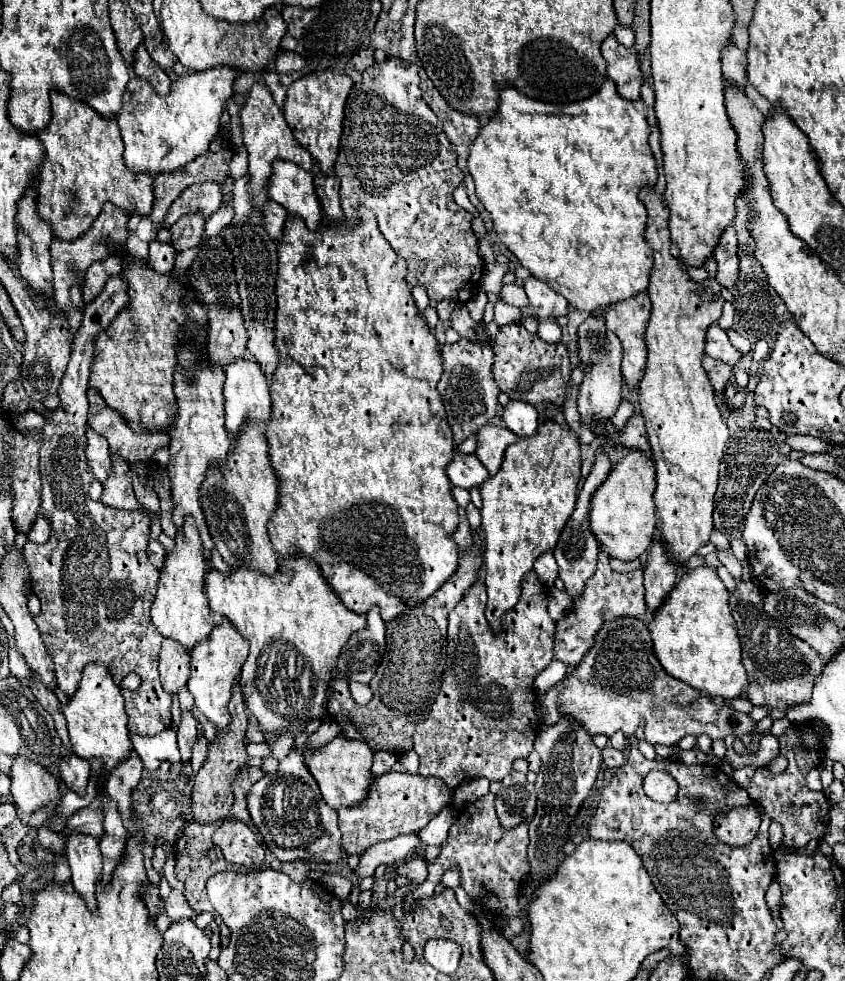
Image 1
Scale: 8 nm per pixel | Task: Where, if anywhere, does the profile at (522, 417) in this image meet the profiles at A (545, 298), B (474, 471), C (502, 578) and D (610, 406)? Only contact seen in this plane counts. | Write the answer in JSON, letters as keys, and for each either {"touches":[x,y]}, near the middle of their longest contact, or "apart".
{"A":"apart","B":"apart","C":{"touches":[531,435]},"D":"apart"}

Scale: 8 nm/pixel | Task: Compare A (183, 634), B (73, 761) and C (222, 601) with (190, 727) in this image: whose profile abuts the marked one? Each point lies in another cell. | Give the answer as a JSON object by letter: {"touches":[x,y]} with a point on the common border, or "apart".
{"A":"apart","B":"apart","C":"apart"}

